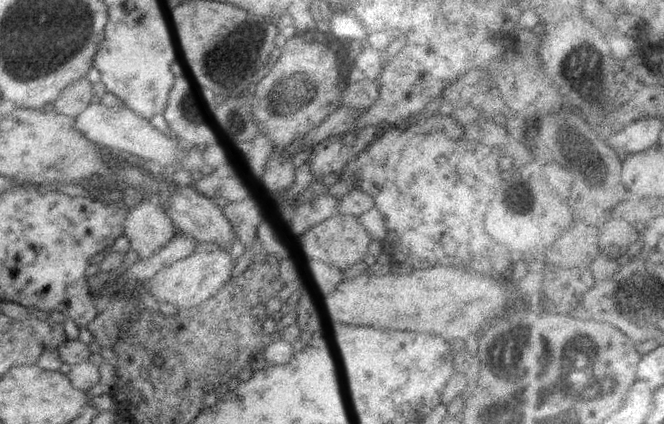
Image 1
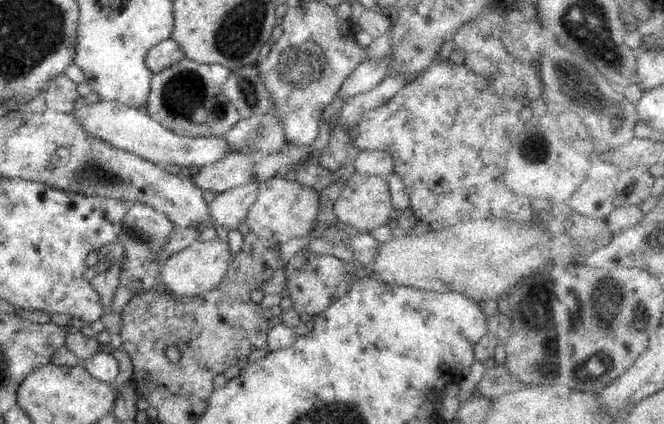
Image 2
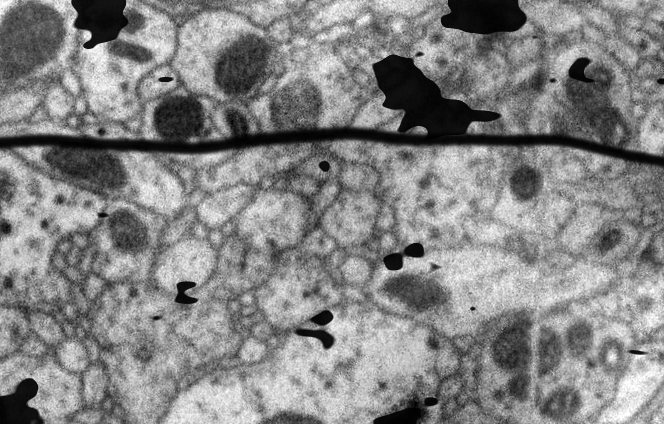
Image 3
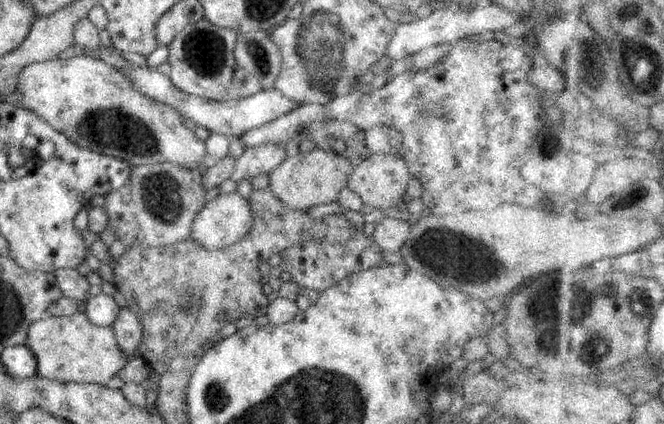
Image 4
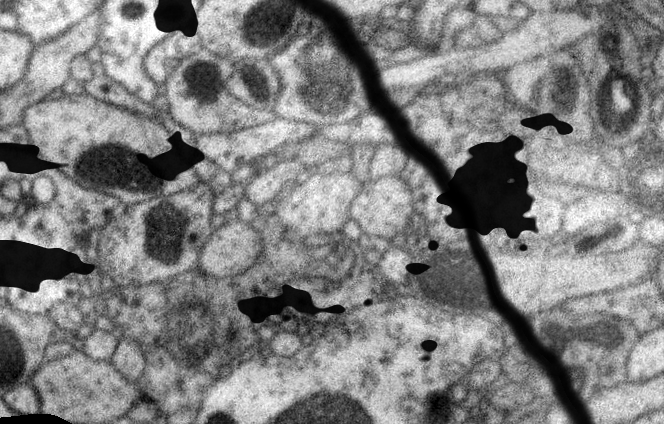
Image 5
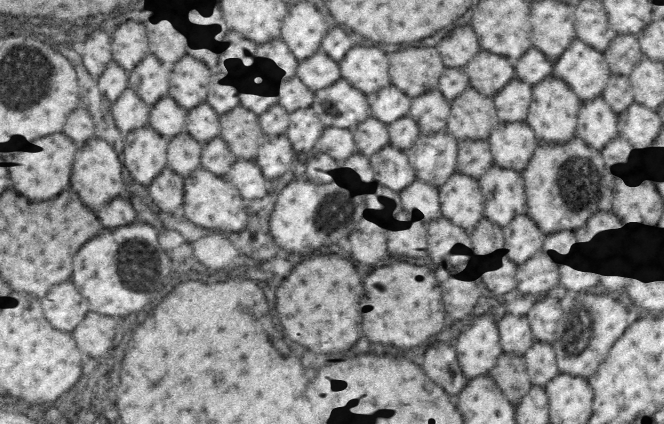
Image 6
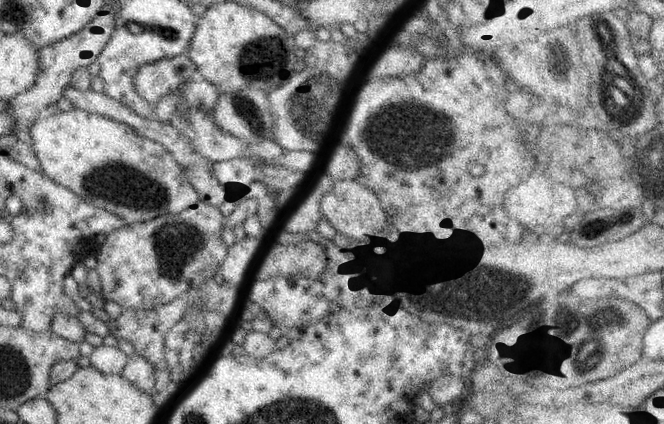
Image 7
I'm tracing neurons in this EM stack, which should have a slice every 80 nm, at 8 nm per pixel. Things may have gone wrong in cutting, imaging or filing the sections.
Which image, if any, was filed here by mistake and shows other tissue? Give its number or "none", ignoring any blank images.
6

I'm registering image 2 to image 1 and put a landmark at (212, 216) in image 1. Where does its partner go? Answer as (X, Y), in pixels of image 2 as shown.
(198, 208)

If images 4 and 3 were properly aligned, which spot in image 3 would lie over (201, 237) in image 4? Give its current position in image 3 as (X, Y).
(172, 278)

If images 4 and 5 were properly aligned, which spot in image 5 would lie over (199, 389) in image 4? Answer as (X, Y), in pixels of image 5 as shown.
(204, 423)

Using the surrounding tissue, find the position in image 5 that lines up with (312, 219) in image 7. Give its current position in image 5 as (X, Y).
(341, 225)

